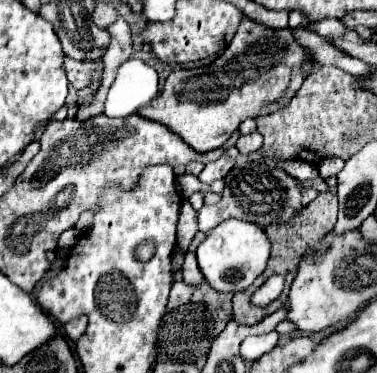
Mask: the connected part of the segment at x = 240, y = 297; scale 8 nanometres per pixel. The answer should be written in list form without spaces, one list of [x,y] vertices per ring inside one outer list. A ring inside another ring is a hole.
[[[252,284],[250,288],[246,288],[244,292],[236,292],[234,298],[232,298],[232,304],[234,304],[234,320],[238,324],[256,324],[264,316],[268,316],[268,312],[274,312],[272,306],[266,306],[266,308],[254,308],[254,306],[250,306],[250,298],[254,294],[254,286],[256,284]]]

